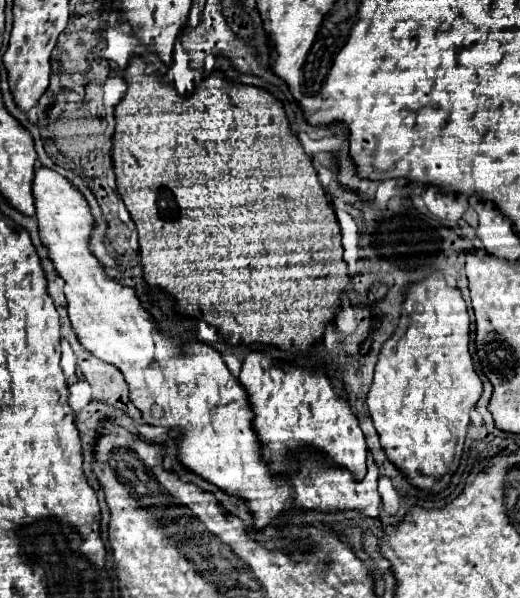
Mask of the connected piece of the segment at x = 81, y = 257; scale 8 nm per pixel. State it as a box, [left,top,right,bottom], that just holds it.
[32,168,380,532]

